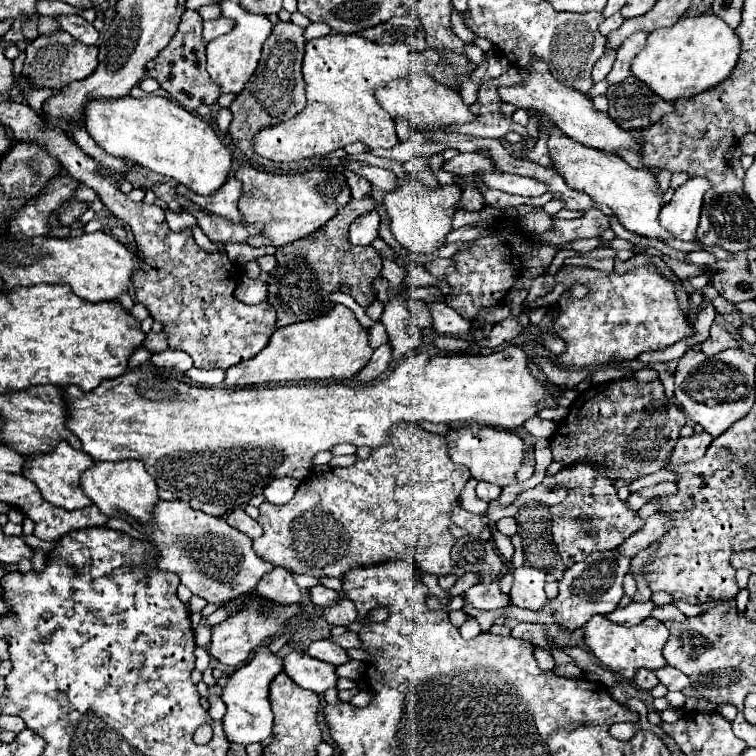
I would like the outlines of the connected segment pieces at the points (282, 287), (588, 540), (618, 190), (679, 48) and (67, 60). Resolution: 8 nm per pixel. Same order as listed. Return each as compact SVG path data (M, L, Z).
M374 198L350 200L342 208L342 212L338 212L338 216L334 216L326 226L318 228L318 232L312 232L310 236L296 240L294 244L276 248L276 268L268 278L268 302L276 310L278 328L302 320L314 320L330 312L330 306L334 304L328 296L332 292L338 292L342 286L348 288L350 296L362 308L368 308L376 300L376 288L372 282L380 278L382 258L372 246L354 246L346 236L352 220L374 208Z
M576 464L574 468L570 466L560 470L556 474L556 480L558 484L568 488L568 498L558 506L550 508L552 510L550 530L556 550L566 566L586 560L592 552L612 550L620 546L626 538L630 538L634 532L638 532L644 526L638 514L628 510L626 502L618 498L614 482L602 476L596 468L588 464Z
M532 112L532 116L538 118L538 130L544 130L548 134L548 150L552 158L552 168L566 180L566 184L574 190L586 192L594 202L606 204L614 210L620 224L646 238L672 238L658 222L658 214L662 208L662 194L658 192L656 176L652 172L632 168L628 166L618 154L602 152L584 144L578 144L562 134L556 124L548 122L540 114Z
M702 14L694 18L680 18L670 28L654 30L646 46L632 60L632 74L648 84L660 98L674 102L676 98L690 98L708 88L718 86L730 76L740 56L740 40L736 32L718 16Z
M52 32L52 34L38 36L38 40L32 40L26 46L26 62L24 62L22 76L38 88L50 88L58 92L70 82L84 80L86 76L90 76L96 70L96 66L98 66L96 46L86 46L74 40L72 36L68 36L66 32Z

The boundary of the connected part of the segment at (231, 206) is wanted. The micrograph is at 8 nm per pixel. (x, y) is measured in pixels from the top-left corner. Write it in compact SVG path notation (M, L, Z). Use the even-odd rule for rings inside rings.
M232 174L226 178L226 184L222 184L222 188L218 188L218 192L214 192L210 196L198 196L196 192L190 192L190 188L186 188L182 184L176 186L176 190L180 194L190 198L200 208L204 208L208 212L214 212L214 214L220 214L220 216L224 216L228 220L234 220L234 222L242 220L242 216L238 214L240 188L242 188L240 180L236 180Z

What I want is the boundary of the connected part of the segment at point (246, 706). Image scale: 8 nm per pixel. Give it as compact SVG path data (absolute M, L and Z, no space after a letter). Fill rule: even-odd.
M258 648L254 658L228 678L228 684L222 690L222 702L226 704L226 716L222 718L222 724L230 742L248 746L254 742L264 742L272 734L274 716L268 702L268 688L280 670L282 658L272 654L268 648Z

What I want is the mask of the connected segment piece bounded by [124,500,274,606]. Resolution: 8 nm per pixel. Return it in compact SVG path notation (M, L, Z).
M158 500L148 524L140 524L130 516L124 518L156 548L156 558L152 560L154 568L178 574L180 582L188 586L192 594L216 606L232 602L250 592L254 584L258 584L258 580L274 568L254 552L252 540L246 534L232 528L224 518L214 518L194 510L182 500Z

